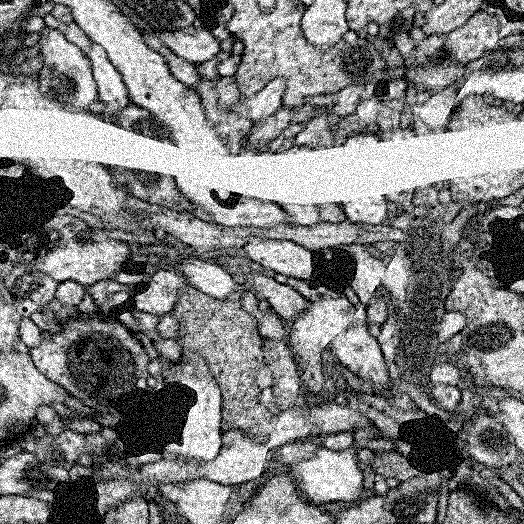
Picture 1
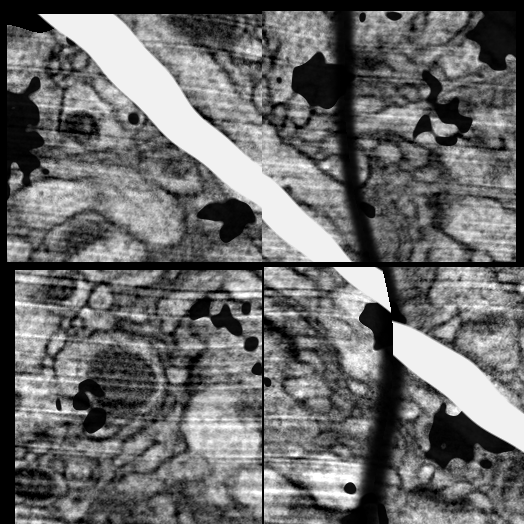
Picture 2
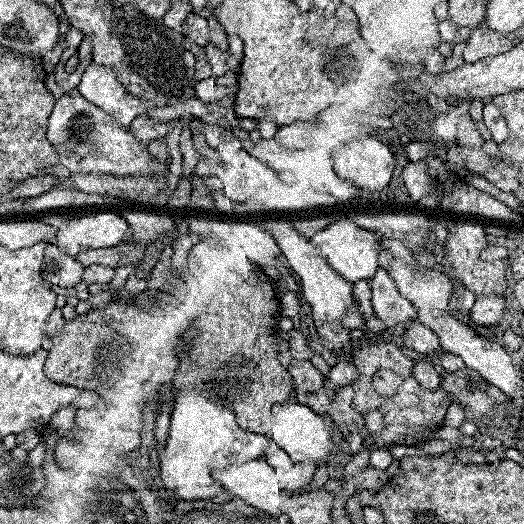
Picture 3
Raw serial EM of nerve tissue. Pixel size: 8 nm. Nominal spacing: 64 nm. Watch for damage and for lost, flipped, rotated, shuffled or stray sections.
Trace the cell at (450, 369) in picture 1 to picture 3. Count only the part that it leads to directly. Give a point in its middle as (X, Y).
(418, 339)

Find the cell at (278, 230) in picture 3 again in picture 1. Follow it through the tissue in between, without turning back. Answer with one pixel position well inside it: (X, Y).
(354, 347)

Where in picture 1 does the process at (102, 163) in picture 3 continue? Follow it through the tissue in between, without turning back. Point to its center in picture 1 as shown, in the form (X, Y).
(67, 74)

